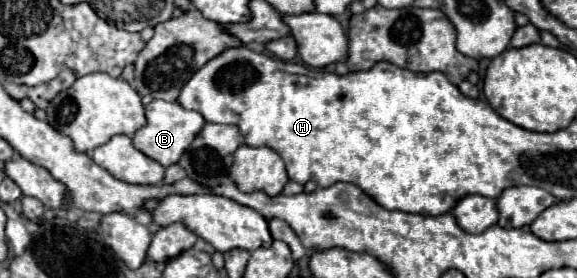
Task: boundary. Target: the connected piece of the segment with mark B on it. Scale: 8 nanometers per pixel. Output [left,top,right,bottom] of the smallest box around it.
[133,100,205,168]

